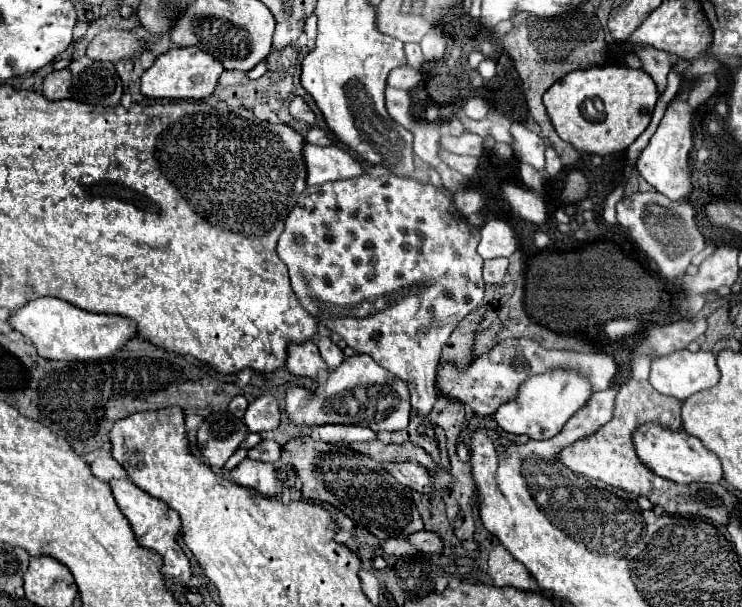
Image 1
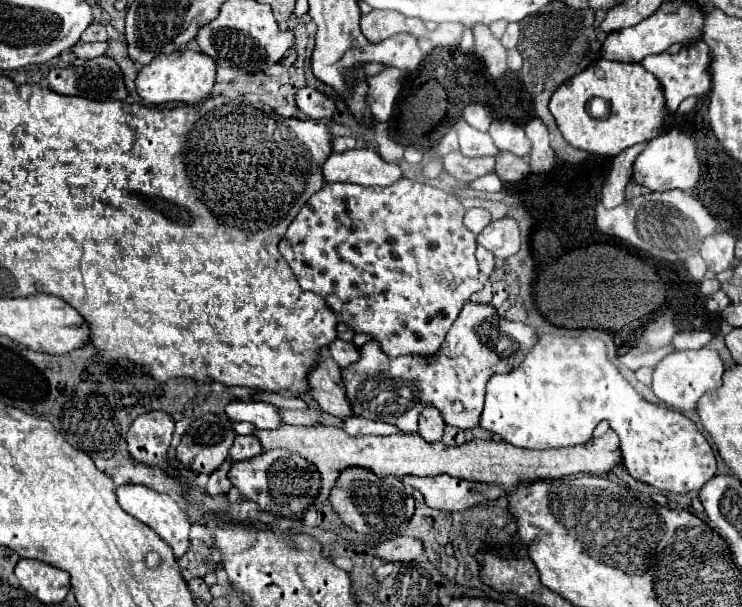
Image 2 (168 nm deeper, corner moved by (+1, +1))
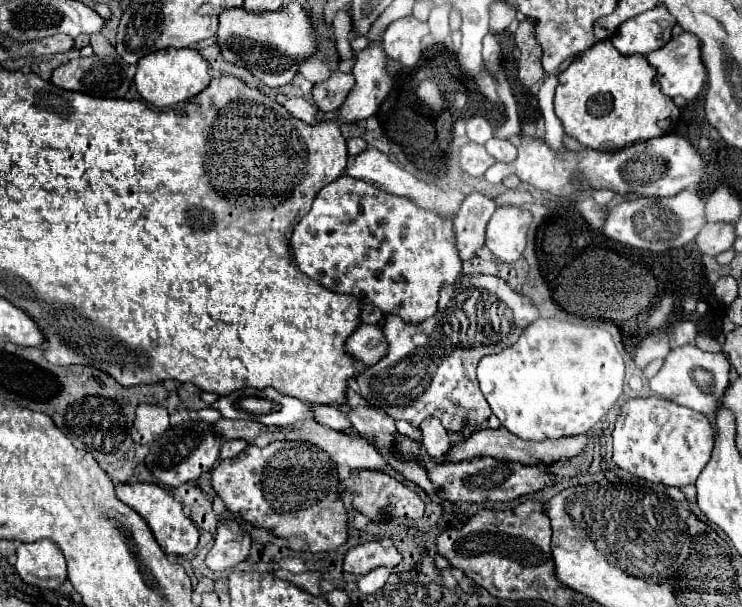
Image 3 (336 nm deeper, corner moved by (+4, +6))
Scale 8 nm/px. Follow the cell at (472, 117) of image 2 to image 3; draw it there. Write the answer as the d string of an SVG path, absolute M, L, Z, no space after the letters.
M477 115L477 117L467 117L467 119L465 119L465 127L467 127L467 137L469 137L471 141L475 141L475 143L485 143L487 139L493 137L493 127L491 127L491 123L489 123L485 117L481 117L481 115Z

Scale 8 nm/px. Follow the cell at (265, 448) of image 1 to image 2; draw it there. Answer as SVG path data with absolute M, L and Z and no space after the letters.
M236 436L230 448L230 458L238 462L238 460L248 460L260 452L262 452L262 446L256 436Z

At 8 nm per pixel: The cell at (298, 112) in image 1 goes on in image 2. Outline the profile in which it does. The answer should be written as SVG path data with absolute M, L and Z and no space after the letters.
M310 86L298 90L296 104L300 112L304 112L304 116L308 116L310 120L330 120L336 112L336 100Z

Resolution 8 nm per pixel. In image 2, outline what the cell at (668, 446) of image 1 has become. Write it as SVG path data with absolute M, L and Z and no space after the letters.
M575 329L573 337L570 334L568 336L554 336L554 334L542 334L540 338L538 338L538 342L534 344L534 348L526 354L526 360L522 360L520 362L520 366L516 366L512 372L508 372L508 374L494 374L494 376L490 376L490 380L488 380L488 384L486 384L486 406L484 406L484 412L482 412L482 420L480 420L480 428L484 428L484 430L490 430L490 432L496 432L496 434L500 434L502 436L502 440L506 440L506 442L510 442L510 444L514 444L514 446L518 446L518 448L564 448L564 446L578 446L578 444L582 444L582 442L588 442L590 440L590 434L594 432L594 428L598 426L598 422L602 422L602 420L606 420L608 424L610 424L610 428L618 434L618 438L620 438L620 452L622 452L622 460L624 460L624 468L626 468L626 472L634 478L634 480L640 480L640 482L644 482L644 484L650 484L650 486L654 486L654 488L660 488L660 490L664 490L664 492L676 492L676 494L686 494L686 492L698 492L714 474L716 474L716 458L714 458L714 452L712 452L712 446L710 446L710 442L706 440L706 436L698 430L698 426L690 420L690 418L686 418L684 414L680 414L680 412L674 412L674 410L670 410L670 408L664 408L664 406L656 406L656 404L650 404L648 400L644 400L640 394L636 394L636 390L630 386L630 382L620 374L620 370L618 370L618 366L616 364L612 364L610 362L610 358L608 357L608 351L610 352L610 348L614 346L616 348L616 355L617 354L617 347L614 344L611 336L602 332L604 334L604 340L608 340L608 344L604 344L600 338L596 338L596 334L600 334L600 330L597 329Z

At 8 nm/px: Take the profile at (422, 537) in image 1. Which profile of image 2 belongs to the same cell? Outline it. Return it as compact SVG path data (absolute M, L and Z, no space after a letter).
M392 538L374 546L374 556L384 562L410 562L422 556L422 542L416 538Z

